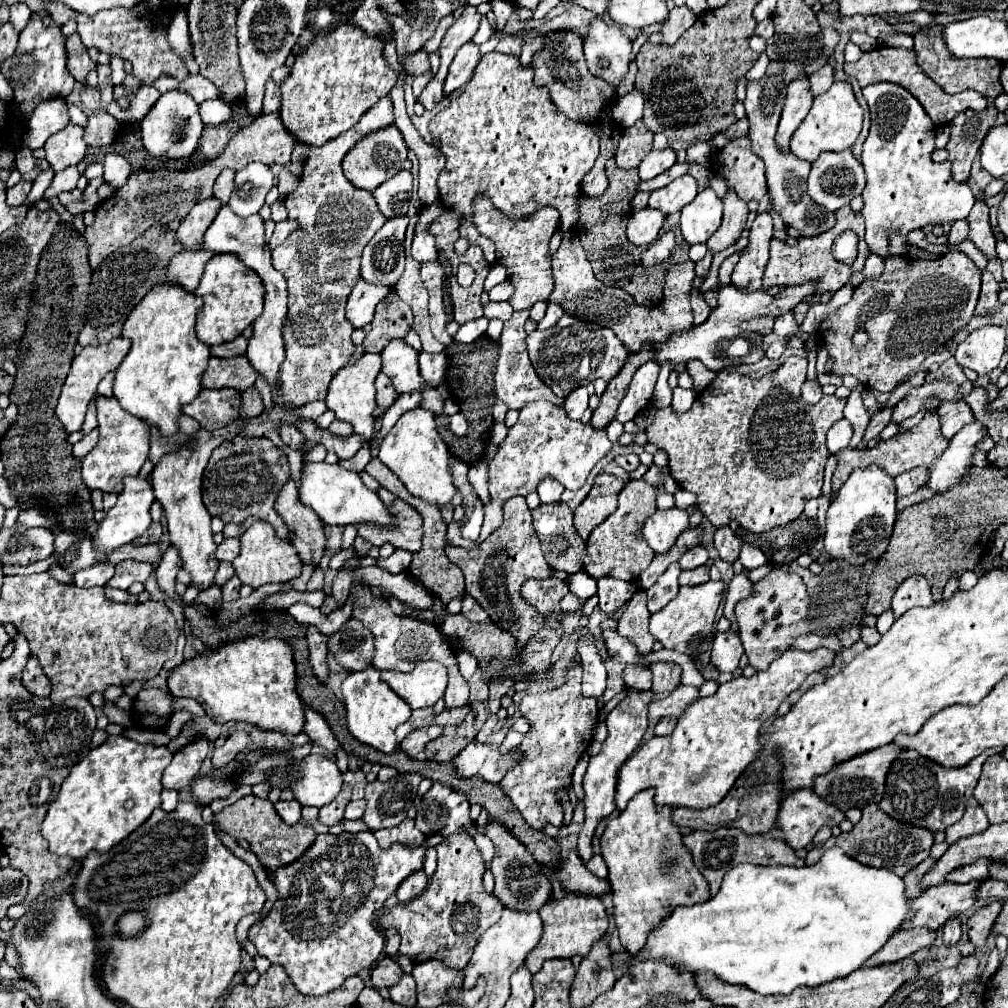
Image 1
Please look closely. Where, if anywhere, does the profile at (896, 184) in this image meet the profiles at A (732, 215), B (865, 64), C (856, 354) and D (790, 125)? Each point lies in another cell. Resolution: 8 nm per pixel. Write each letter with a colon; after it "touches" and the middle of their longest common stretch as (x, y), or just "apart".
A: apart
B: touches (910, 92)
C: touches (896, 257)
D: apart

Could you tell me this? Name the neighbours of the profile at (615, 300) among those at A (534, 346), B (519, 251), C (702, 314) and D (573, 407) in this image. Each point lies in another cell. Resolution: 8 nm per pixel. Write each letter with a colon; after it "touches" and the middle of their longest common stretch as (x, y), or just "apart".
A: touches (602, 326)
B: touches (553, 278)
C: touches (692, 312)
D: apart

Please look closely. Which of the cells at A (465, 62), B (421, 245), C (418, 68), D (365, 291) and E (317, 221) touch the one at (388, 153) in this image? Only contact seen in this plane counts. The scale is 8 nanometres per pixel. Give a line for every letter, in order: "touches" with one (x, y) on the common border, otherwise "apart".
A: apart
B: apart
C: apart
D: apart
E: touches (349, 150)

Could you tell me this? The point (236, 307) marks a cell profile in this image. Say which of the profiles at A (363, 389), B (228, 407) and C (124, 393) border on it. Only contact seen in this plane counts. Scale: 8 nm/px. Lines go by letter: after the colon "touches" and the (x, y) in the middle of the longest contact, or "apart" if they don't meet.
A: apart
B: apart
C: touches (196, 317)

